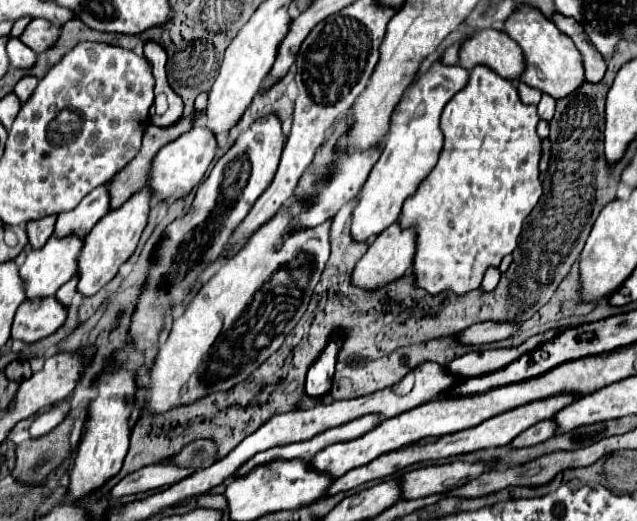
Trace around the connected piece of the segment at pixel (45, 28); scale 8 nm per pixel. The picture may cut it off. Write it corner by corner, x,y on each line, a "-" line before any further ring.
34,18
26,32
20,36
20,40
32,48
36,54
42,54
46,52
48,48
52,48
56,42
58,42
58,36
60,36
60,28
54,26
52,22
44,20
44,18

